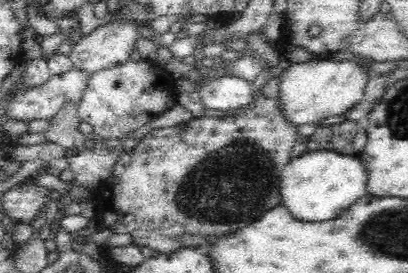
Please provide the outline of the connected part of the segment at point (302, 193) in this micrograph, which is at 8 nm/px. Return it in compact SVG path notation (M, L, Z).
M336 152L304 153L294 157L279 176L279 202L296 219L307 223L340 218L367 192L367 174L358 157Z

